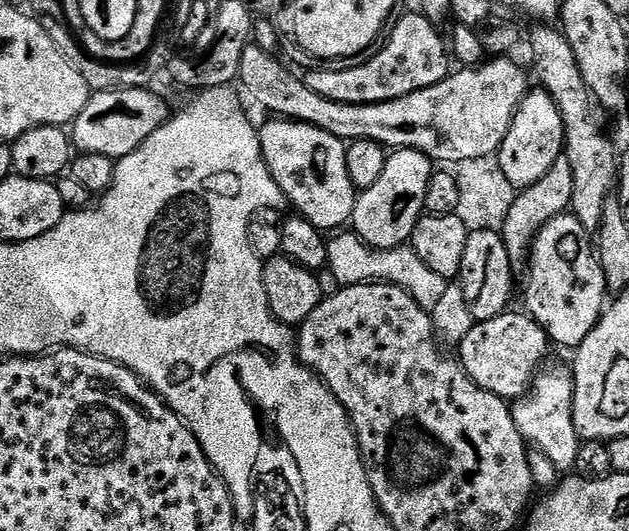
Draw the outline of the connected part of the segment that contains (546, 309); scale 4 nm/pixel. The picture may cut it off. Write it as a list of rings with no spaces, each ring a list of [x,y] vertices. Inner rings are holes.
[[[568,212],[559,214],[553,220],[546,222],[531,243],[529,261],[525,267],[527,283],[524,286],[522,283],[521,294],[523,290],[523,302],[527,305],[526,313],[546,332],[548,339],[554,345],[556,342],[559,346],[579,347],[585,340],[585,336],[593,332],[593,328],[603,317],[605,303],[609,298],[605,272],[601,272],[599,255],[592,239],[590,242],[587,238],[590,238],[589,232],[583,227],[581,220],[577,220],[574,214]]]

